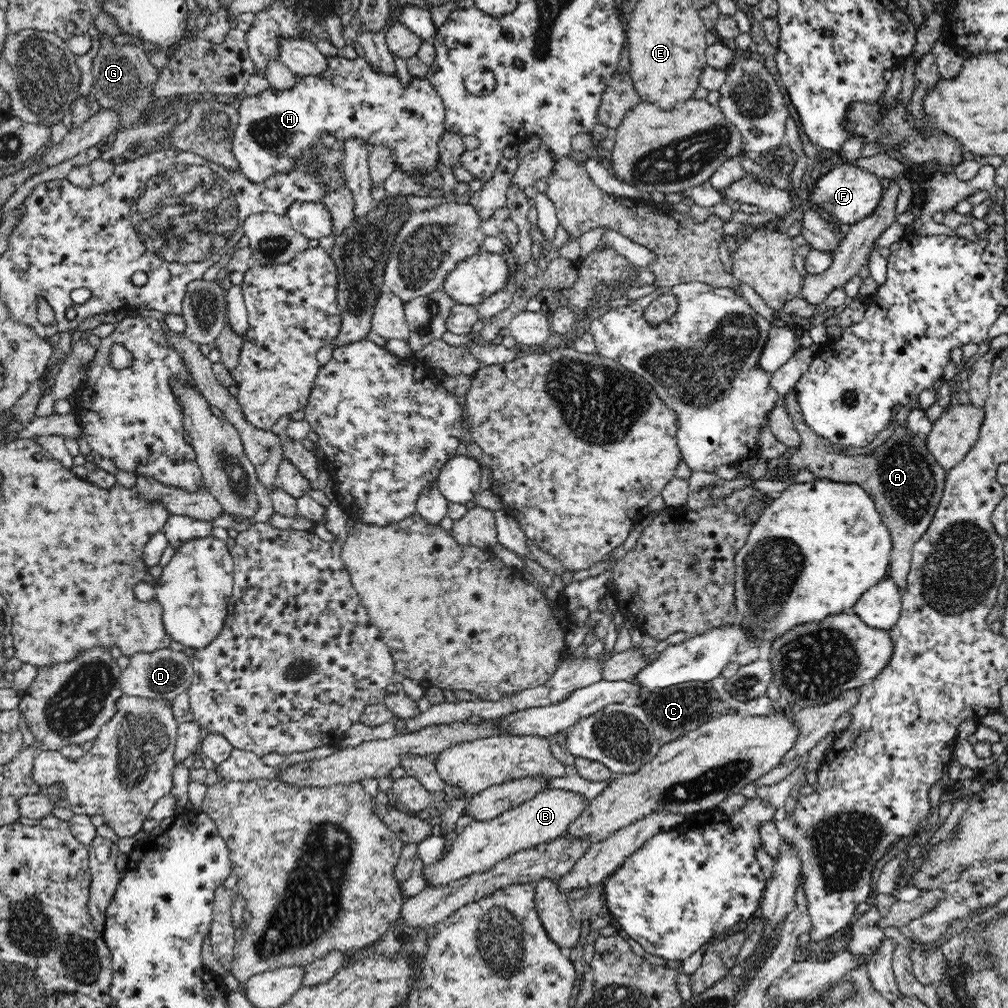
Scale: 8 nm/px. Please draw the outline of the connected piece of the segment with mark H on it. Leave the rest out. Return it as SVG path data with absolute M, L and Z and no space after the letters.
M325 55L326 57L326 70L322 74L295 74L294 73L294 86L292 88L286 88L286 90L278 90L273 86L269 86L266 90L260 92L260 94L252 96L242 96L239 98L239 103L237 104L237 109L239 110L239 123L236 128L234 142L232 142L232 150L234 150L234 155L238 165L240 166L240 173L250 180L250 182L255 182L260 184L271 178L273 175L278 173L290 174L293 170L310 170L310 164L312 164L312 154L314 154L314 148L318 144L322 144L322 136L330 135L338 141L346 142L346 140L357 140L361 144L365 144L367 147L374 146L386 146L393 155L395 161L395 169L402 171L402 173L407 174L412 177L412 179L426 178L430 176L438 166L440 166L440 154L439 154L439 142L445 134L445 106L442 97L438 94L436 87L426 78L420 78L419 76L410 76L410 80L407 84L402 83L398 77L397 72L394 74L376 73L370 67L370 63L365 59L365 57L356 57L355 59L349 59L344 56L335 55Z

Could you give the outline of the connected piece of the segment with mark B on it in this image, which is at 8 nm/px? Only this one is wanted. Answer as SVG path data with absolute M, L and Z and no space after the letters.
M546 789L492 820L471 820L468 826L456 832L436 860L424 864L422 878L426 886L442 888L459 878L490 870L497 862L503 861L515 852L562 837L568 826L574 822L574 818L578 818L578 814L588 804L587 798L580 793Z

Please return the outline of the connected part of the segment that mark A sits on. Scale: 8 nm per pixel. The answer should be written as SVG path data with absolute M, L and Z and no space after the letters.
M795 389L782 396L781 403L788 409L802 439L797 453L789 460L789 465L797 470L807 468L819 479L856 484L870 495L880 514L884 514L883 521L891 532L893 546L888 575L904 591L914 543L926 532L940 504L945 486L946 471L938 465L932 453L928 452L925 437L908 433L906 427L899 427L886 442L875 448L875 455L871 457L842 455L836 453L836 447L814 433L812 427L806 424Z

